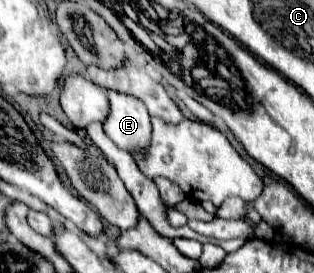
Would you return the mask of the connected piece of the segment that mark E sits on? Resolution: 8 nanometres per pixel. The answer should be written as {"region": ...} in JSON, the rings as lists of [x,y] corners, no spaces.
{"region":[[[106,89],[110,113],[104,121],[104,133],[128,153],[146,149],[150,141],[150,115],[146,105],[128,93]]]}

